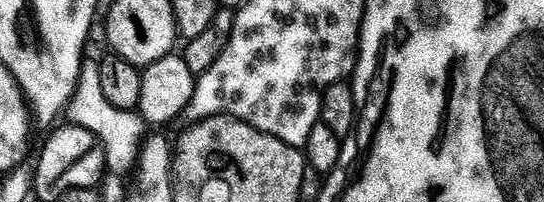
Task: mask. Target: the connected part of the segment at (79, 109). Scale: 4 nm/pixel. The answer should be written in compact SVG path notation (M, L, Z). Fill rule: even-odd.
M95 58L89 59L82 61L77 88L65 110L66 117L69 116L68 121L72 125L83 127L98 138L101 148L103 146L105 150L107 164L115 173L125 176L131 171L131 174L136 167L137 154L139 158L143 146L144 121L134 111L119 110L107 102L100 85L100 61Z

